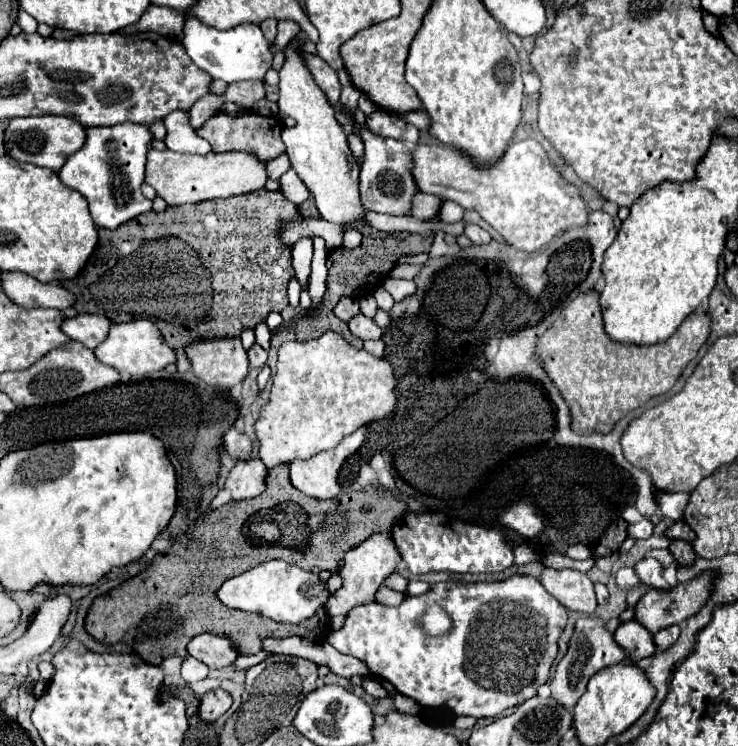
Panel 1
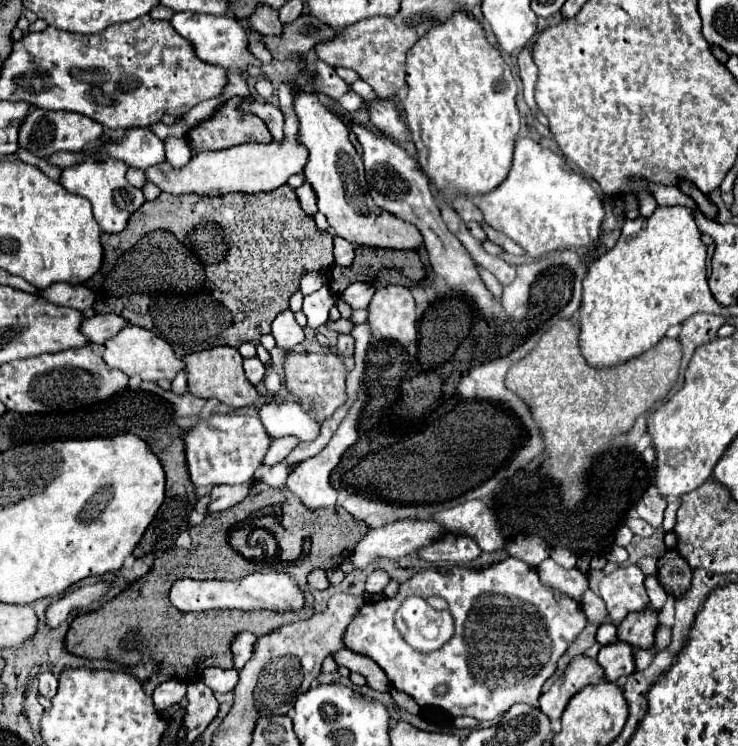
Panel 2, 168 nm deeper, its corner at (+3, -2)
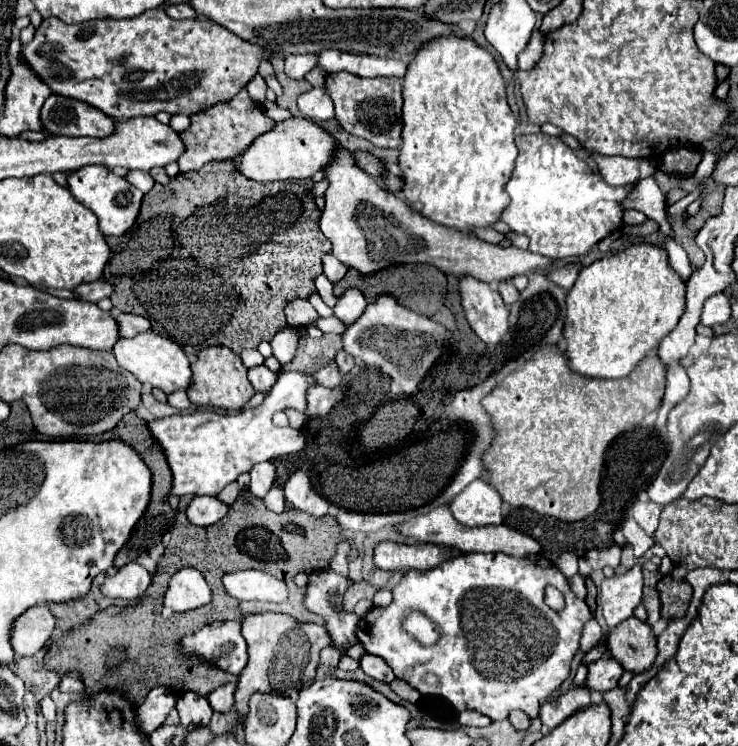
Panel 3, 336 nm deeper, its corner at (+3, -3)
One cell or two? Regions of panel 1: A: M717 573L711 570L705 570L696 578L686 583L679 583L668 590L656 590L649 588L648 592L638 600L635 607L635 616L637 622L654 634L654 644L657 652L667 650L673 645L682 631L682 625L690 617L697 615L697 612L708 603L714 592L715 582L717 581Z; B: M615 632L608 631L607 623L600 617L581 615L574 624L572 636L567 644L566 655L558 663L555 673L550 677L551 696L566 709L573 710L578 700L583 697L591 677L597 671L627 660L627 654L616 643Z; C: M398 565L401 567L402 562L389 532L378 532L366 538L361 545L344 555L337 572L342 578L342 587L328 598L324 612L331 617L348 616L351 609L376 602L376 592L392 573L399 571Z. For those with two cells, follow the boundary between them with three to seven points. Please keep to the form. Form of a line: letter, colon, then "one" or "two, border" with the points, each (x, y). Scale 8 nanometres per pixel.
A: two, border (681, 625), (672, 624), (658, 630), (654, 634)
B: one
C: one

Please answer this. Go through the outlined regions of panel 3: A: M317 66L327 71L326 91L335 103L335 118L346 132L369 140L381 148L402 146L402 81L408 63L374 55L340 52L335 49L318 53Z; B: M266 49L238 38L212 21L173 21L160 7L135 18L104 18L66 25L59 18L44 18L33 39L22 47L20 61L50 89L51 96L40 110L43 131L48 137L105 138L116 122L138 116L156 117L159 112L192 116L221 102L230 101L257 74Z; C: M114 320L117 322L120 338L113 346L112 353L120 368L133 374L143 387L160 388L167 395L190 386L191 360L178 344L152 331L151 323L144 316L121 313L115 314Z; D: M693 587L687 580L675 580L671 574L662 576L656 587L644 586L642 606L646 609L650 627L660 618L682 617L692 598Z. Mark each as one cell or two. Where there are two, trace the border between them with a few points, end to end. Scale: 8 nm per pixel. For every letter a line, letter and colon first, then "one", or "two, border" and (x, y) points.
A: two, border (328, 75), (339, 71), (348, 71), (359, 77), (395, 76), (402, 80)
B: two, border (51, 93), (84, 101), (116, 121)
C: two, border (150, 329), (141, 331), (131, 337), (120, 337)
D: two, border (656, 587), (660, 602), (661, 616)

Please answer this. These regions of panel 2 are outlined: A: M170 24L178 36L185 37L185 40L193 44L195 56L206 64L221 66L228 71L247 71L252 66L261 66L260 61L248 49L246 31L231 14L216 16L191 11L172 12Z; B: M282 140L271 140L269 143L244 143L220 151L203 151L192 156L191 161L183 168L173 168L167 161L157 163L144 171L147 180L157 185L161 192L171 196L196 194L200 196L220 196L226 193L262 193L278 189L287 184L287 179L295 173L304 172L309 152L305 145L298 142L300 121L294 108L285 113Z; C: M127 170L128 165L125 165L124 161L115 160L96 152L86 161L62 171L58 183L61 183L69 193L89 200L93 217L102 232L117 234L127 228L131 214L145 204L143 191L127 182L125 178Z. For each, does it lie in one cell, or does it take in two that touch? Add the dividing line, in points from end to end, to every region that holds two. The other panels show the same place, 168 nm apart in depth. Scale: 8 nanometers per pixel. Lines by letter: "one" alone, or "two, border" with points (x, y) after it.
A: one
B: one
C: one

